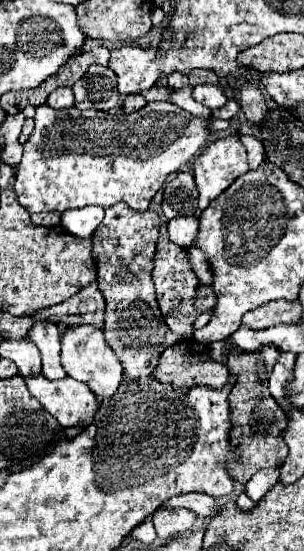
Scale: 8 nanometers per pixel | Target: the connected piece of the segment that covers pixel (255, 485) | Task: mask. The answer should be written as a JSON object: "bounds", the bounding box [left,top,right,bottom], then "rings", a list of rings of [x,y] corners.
{"bounds":[246,468,280,502],"rings":[[[266,468],[266,470],[260,470],[258,474],[254,474],[250,478],[250,482],[246,484],[246,494],[258,502],[276,482],[280,480],[280,470],[278,468]]]}

